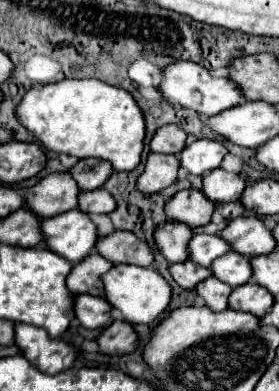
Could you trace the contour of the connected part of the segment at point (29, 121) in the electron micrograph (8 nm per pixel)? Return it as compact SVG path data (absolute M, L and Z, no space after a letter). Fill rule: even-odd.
M62 80L28 90L16 108L18 120L26 126L48 150L70 154L76 158L102 158L112 162L114 170L134 170L140 164L146 120L134 96L110 86L102 80Z

